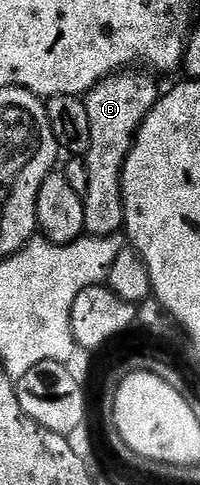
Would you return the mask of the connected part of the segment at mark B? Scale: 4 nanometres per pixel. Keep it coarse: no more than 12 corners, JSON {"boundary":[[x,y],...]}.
{"boundary":[[123,69],[84,96],[88,235],[123,230],[122,170],[160,98]]}

